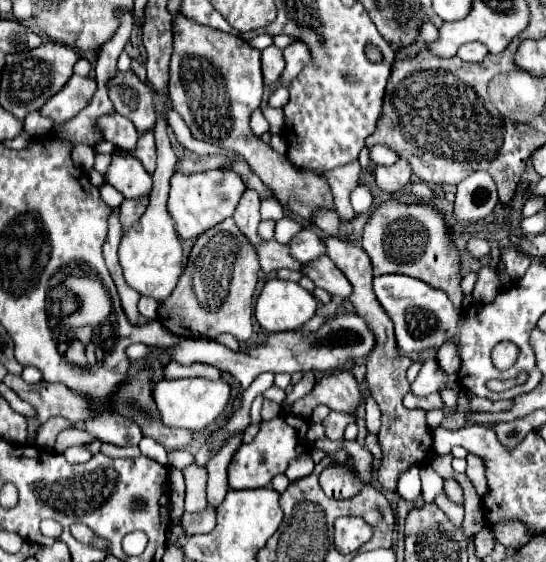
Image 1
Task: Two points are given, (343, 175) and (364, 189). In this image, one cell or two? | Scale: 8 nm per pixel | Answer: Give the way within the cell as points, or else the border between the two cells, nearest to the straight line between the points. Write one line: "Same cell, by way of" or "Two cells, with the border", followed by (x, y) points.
Two cells, with the border (357, 215), (356, 212), (354, 212), (353, 206), (351, 205), (349, 195), (352, 193), (353, 187), (357, 186), (358, 182)

